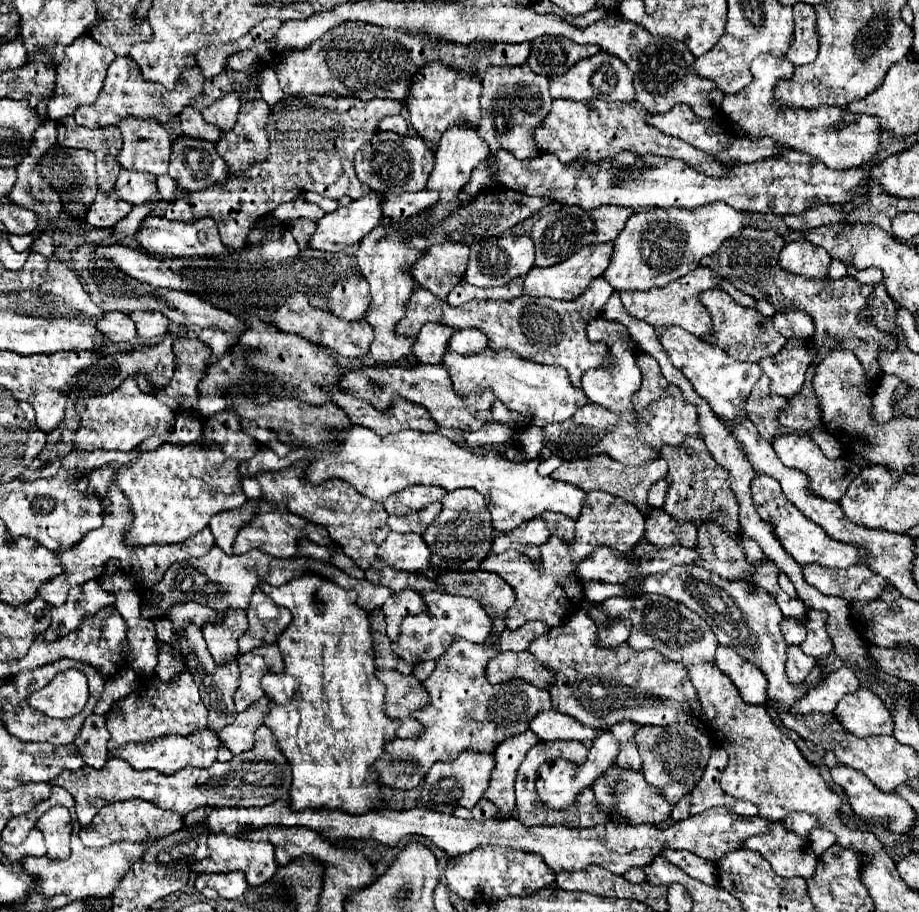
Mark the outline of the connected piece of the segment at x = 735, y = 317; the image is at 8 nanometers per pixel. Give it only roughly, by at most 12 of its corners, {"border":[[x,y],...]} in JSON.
{"border":[[718,288],[698,298],[714,322],[708,340],[736,360],[784,348],[770,316]]}

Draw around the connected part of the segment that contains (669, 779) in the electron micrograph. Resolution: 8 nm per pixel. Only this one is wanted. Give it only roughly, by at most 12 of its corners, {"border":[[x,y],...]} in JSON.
{"border":[[690,724],[640,726],[644,780],[670,806],[702,778],[712,744]]}

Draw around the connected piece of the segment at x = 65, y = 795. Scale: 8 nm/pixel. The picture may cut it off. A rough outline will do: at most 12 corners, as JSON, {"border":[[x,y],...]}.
{"border":[[52,786],[52,806],[66,806],[74,814],[74,800],[66,788]]}

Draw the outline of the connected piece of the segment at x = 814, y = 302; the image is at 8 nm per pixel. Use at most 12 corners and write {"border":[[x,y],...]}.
{"border":[[746,228],[700,266],[778,312],[812,316],[816,364],[848,348],[880,380],[872,284],[804,280],[778,266],[782,236]]}

